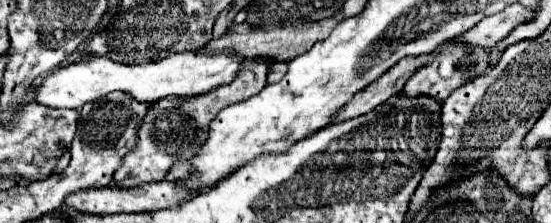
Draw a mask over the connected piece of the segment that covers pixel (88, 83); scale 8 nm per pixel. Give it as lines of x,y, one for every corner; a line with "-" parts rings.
183,52
171,54
159,62
141,62
141,64
119,64
109,58
91,58
87,62
75,62
67,68
55,70
47,76
37,88
35,100
51,108
81,108
85,102
107,96
109,92
131,94
139,102
155,102
165,96
195,96
213,90
225,82
231,82
239,72
239,56
233,54
201,54

